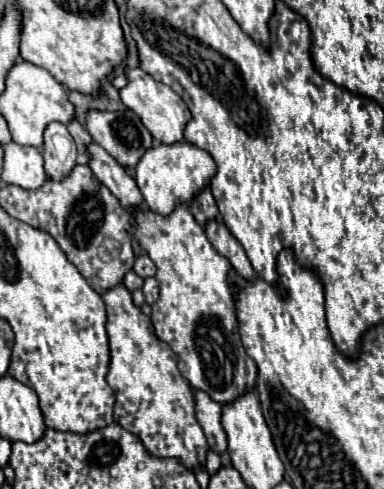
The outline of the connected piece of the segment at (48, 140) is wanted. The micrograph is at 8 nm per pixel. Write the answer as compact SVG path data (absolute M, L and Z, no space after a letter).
M49 123L43 133L45 173L53 179L63 179L77 163L77 145L63 123Z

